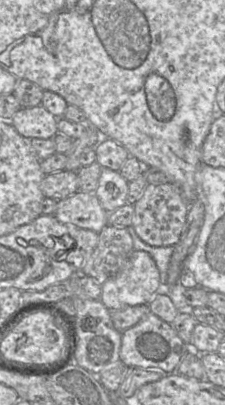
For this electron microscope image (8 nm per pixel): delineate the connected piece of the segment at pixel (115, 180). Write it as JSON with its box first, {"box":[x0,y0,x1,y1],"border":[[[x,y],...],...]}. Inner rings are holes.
{"box":[95,167,128,213],"border":[[[102,167],[95,194],[108,213],[127,204],[128,185],[119,171]]]}

